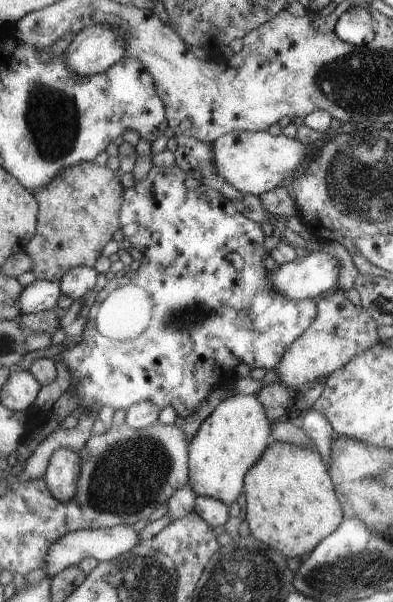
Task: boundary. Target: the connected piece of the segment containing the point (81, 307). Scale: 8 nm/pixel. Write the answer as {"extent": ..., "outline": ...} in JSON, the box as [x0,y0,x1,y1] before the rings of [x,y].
{"extent":[58,274,106,340],"outline":[[[98,274],[94,287],[88,289],[82,297],[71,300],[71,304],[66,308],[66,313],[62,315],[58,322],[58,328],[64,331],[64,340],[74,339],[81,335],[87,322],[87,315],[92,303],[96,301],[96,295],[104,285],[106,285],[105,274]]]}

